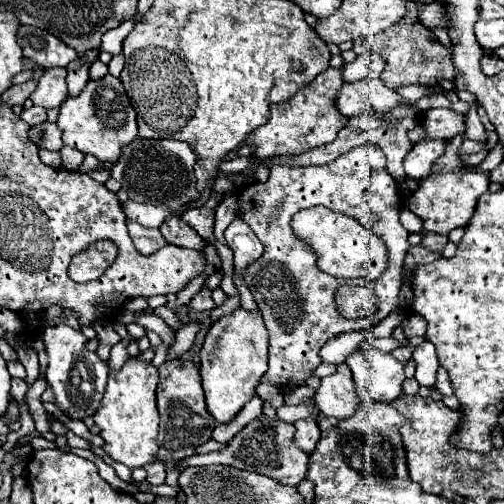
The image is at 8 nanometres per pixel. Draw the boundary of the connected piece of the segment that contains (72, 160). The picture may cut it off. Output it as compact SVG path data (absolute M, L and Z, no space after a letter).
M63 145L61 151L59 151L59 155L61 155L63 165L65 165L67 169L71 169L71 171L77 171L79 165L83 163L83 159L85 159L85 155L83 155L81 151L77 151L77 149L69 147L69 145Z

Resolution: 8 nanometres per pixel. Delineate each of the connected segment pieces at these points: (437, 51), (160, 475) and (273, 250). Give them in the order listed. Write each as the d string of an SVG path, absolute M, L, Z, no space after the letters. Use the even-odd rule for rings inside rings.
M407 5L407 7L409 7L409 13L403 21L397 21L393 27L385 29L381 35L357 39L353 45L353 51L355 53L379 53L385 59L385 69L381 73L381 79L391 89L397 89L403 85L413 85L413 83L435 85L441 79L455 81L457 73L455 73L455 65L451 61L449 49L435 39L431 29L421 25L421 21L417 17L417 5Z
M149 463L147 467L143 467L147 471L147 481L151 485L161 485L165 483L165 465L163 463Z
M375 145L355 147L321 167L277 165L271 169L267 183L251 183L243 187L239 193L237 215L247 221L265 247L263 257L249 265L245 273L245 281L269 329L269 369L261 377L261 383L275 387L305 385L305 381L321 363L319 351L329 339L345 331L373 329L393 309L397 309L397 293L403 285L401 267L409 249L409 231L399 221L399 207L401 199L397 195L397 183L385 167L383 151L375 149ZM315 205L325 205L357 219L387 245L389 267L379 279L373 281L373 289L379 297L379 313L375 317L363 317L359 321L347 321L339 317L333 303L333 293L343 285L343 281L321 273L317 265L309 265L309 257L313 257L313 253L307 251L307 247L301 247L297 241L291 229L291 219L297 211Z

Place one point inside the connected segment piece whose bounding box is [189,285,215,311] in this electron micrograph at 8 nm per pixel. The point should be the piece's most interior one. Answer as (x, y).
(202, 301)

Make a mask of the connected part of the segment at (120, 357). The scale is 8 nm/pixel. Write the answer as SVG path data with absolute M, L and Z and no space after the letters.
M127 335L127 337L121 339L117 345L111 347L111 357L109 357L109 367L111 367L111 369L117 369L119 365L123 365L123 361L129 357L127 345L129 345L131 341L133 341L133 337Z

